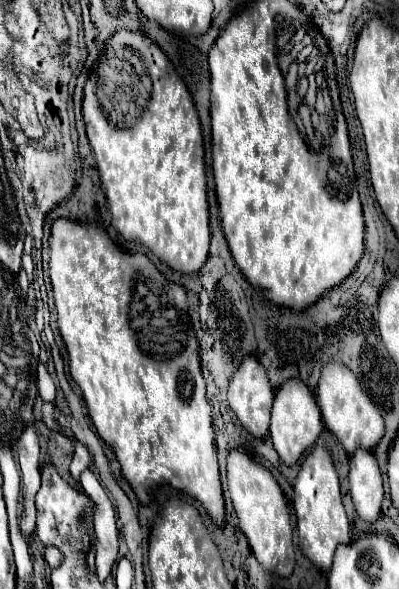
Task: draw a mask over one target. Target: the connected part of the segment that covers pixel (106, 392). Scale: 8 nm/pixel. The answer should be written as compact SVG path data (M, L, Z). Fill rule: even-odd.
M56 219L52 223L52 237L50 237L50 279L52 279L52 293L54 293L54 303L56 303L56 313L58 313L58 329L60 335L66 343L68 349L68 359L70 359L70 375L72 379L80 385L86 407L90 411L90 419L98 431L98 435L112 447L116 453L116 459L122 465L122 473L132 485L134 493L138 495L140 503L148 503L148 487L158 485L158 483L172 483L174 489L186 491L188 495L196 497L206 511L214 517L216 523L224 521L224 497L222 497L222 487L220 487L220 471L218 471L218 459L216 459L216 441L214 441L214 431L212 431L212 417L210 417L210 403L206 399L206 383L202 377L200 369L200 359L198 359L198 339L192 327L190 319L190 303L186 289L178 283L168 283L168 279L158 271L158 267L144 255L144 253L128 253L122 247L118 247L106 229L94 223L80 223L80 221L70 221L70 219Z

